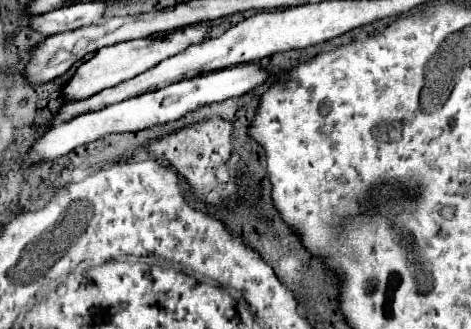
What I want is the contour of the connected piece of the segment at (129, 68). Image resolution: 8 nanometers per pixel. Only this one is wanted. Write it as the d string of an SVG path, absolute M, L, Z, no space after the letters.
M186 26L178 32L172 32L168 36L162 36L162 38L140 38L140 40L128 40L128 42L120 42L120 44L112 44L112 46L106 46L98 52L94 52L94 56L86 62L82 62L78 66L78 70L74 72L74 76L62 86L60 90L60 98L64 102L70 102L70 100L84 100L84 98L90 98L92 94L98 94L100 90L104 88L110 88L110 86L116 86L124 80L130 80L138 74L142 74L144 70L156 66L158 62L182 52L184 48L188 48L190 44L198 44L206 38L206 32L208 28L204 26Z

